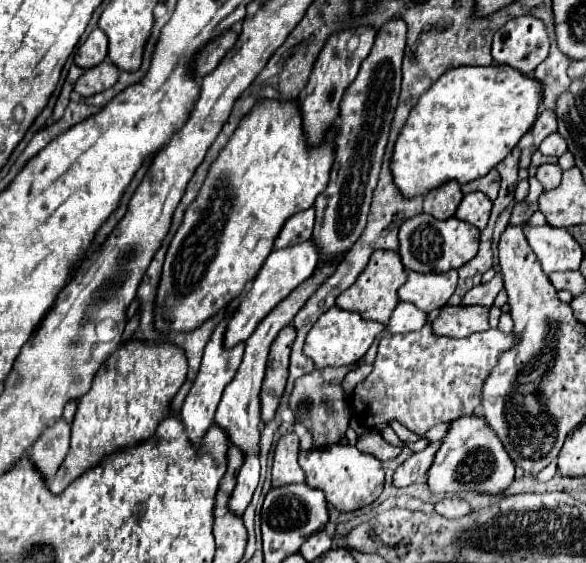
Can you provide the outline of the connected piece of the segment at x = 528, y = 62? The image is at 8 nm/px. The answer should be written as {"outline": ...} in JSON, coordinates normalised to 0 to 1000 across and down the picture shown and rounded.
{"outline":[[[879,30],[841,62],[841,108],[865,112],[889,130],[910,130],[937,94],[937,66],[927,37]]]}

